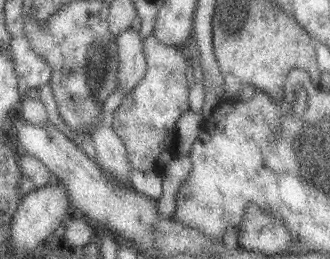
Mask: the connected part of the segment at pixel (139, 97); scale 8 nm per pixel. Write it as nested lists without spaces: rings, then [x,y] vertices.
[[[152,35],[142,40],[142,52],[145,58],[146,70],[129,95],[121,98],[119,105],[113,112],[112,122],[109,126],[125,146],[126,160],[130,169],[138,172],[160,171],[175,156],[174,127],[179,116],[189,109],[187,104],[188,88],[184,76],[186,63],[180,47],[159,43]]]

